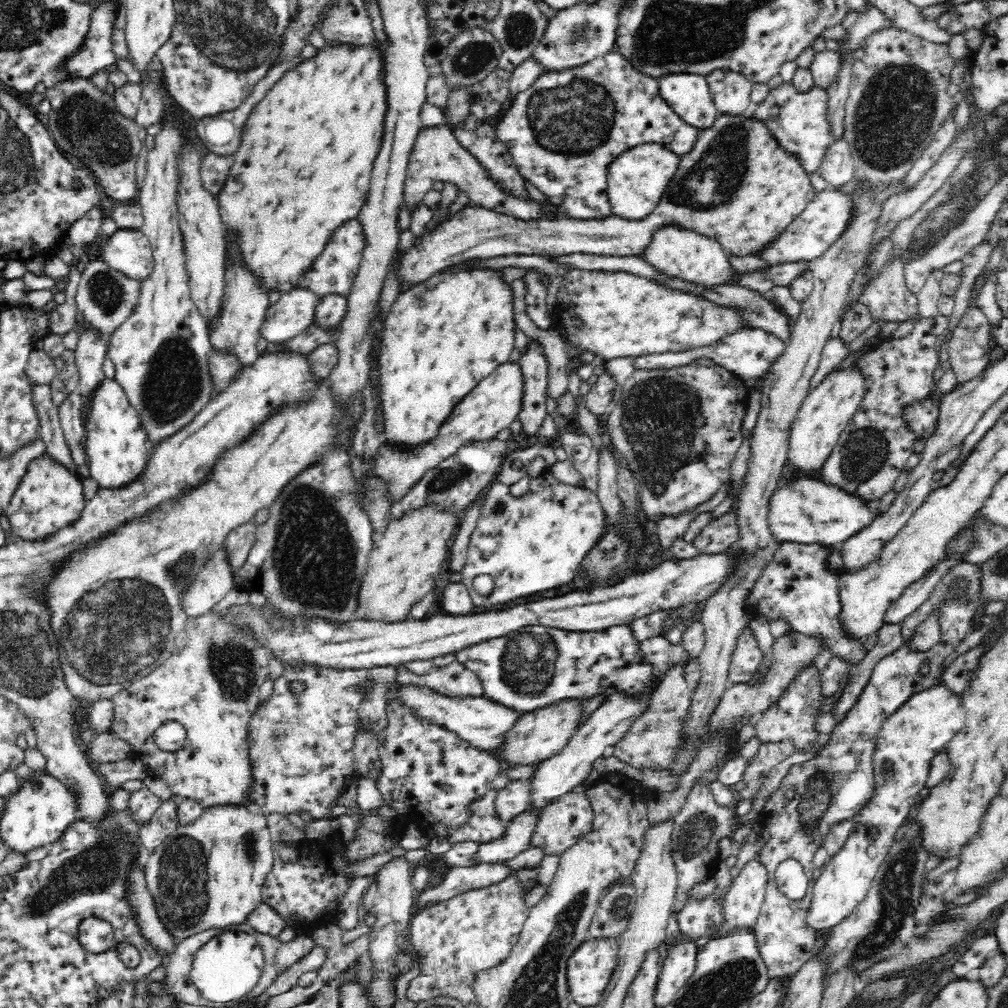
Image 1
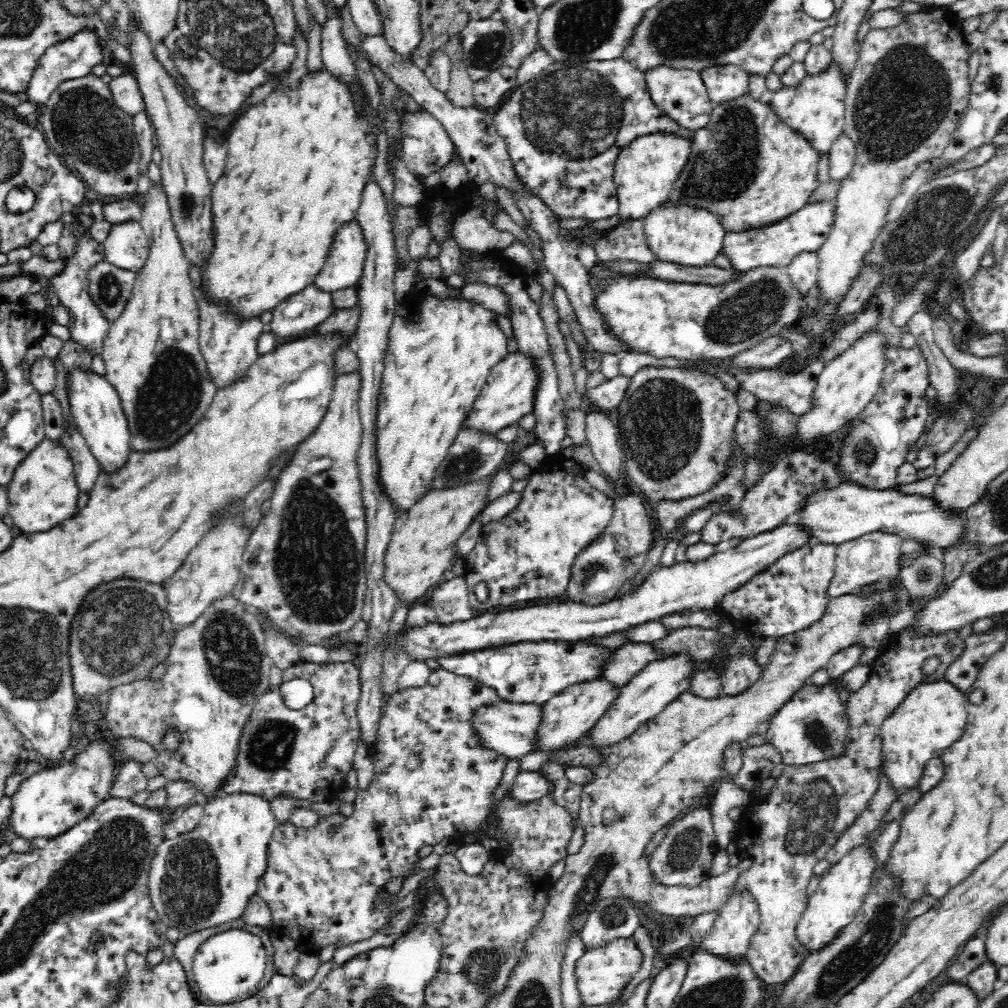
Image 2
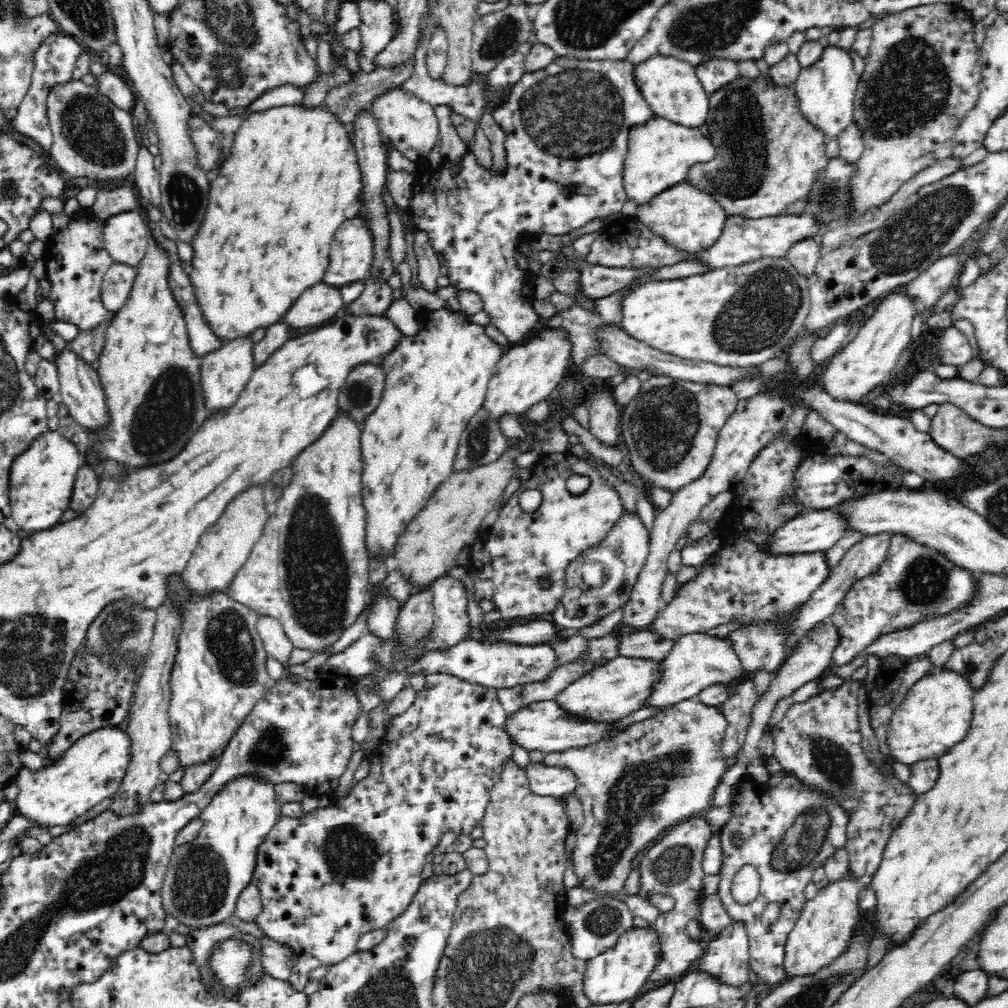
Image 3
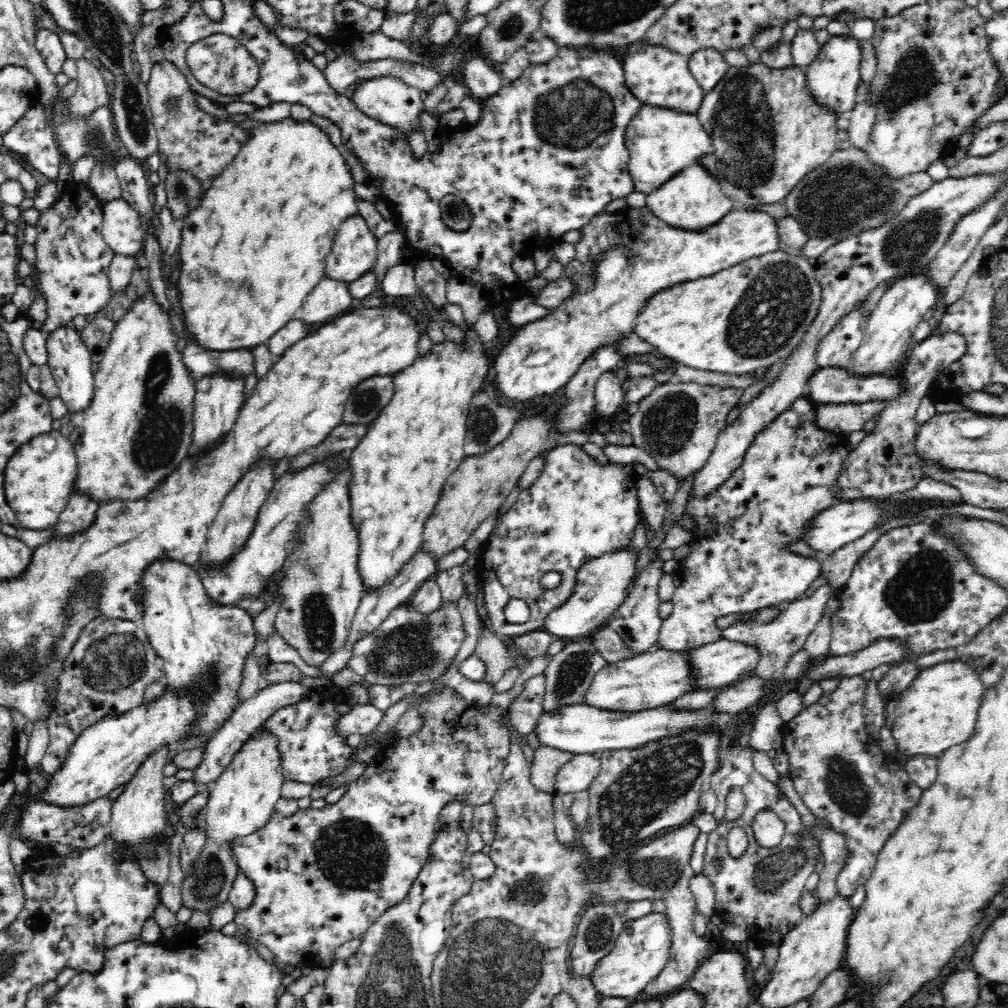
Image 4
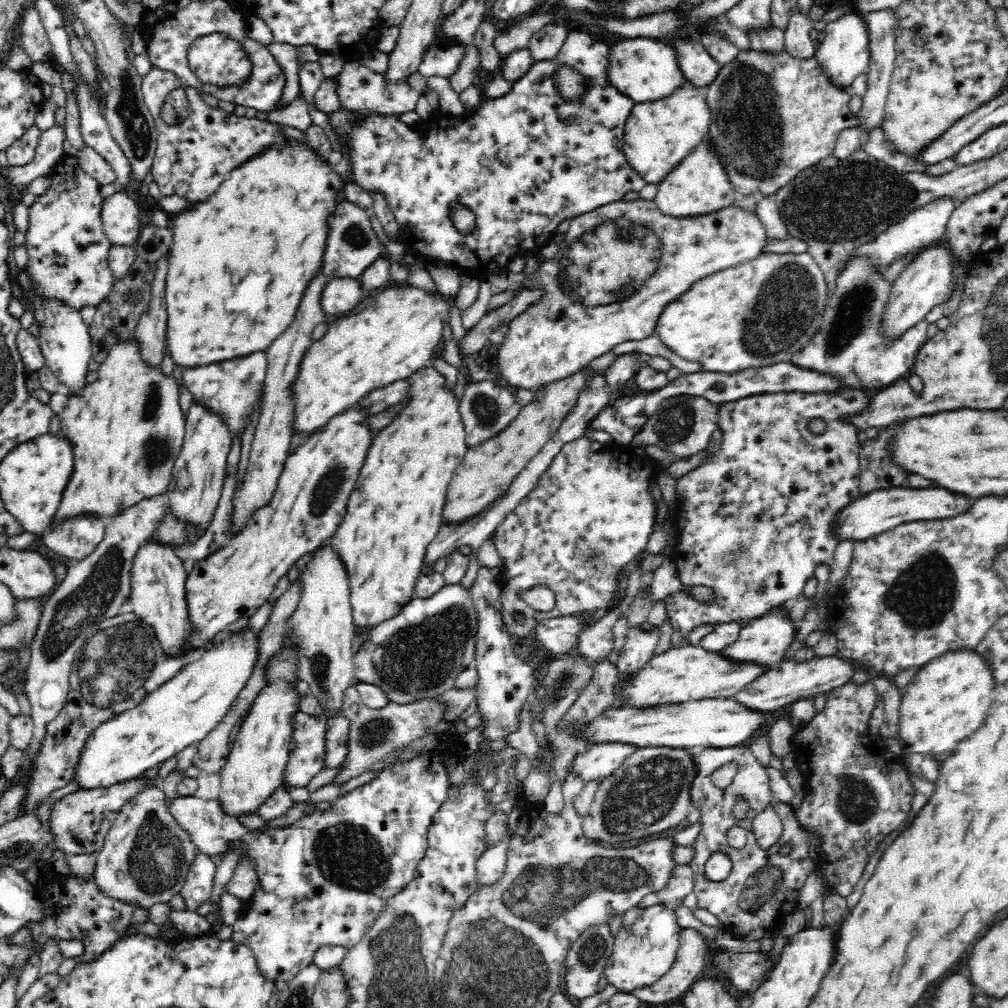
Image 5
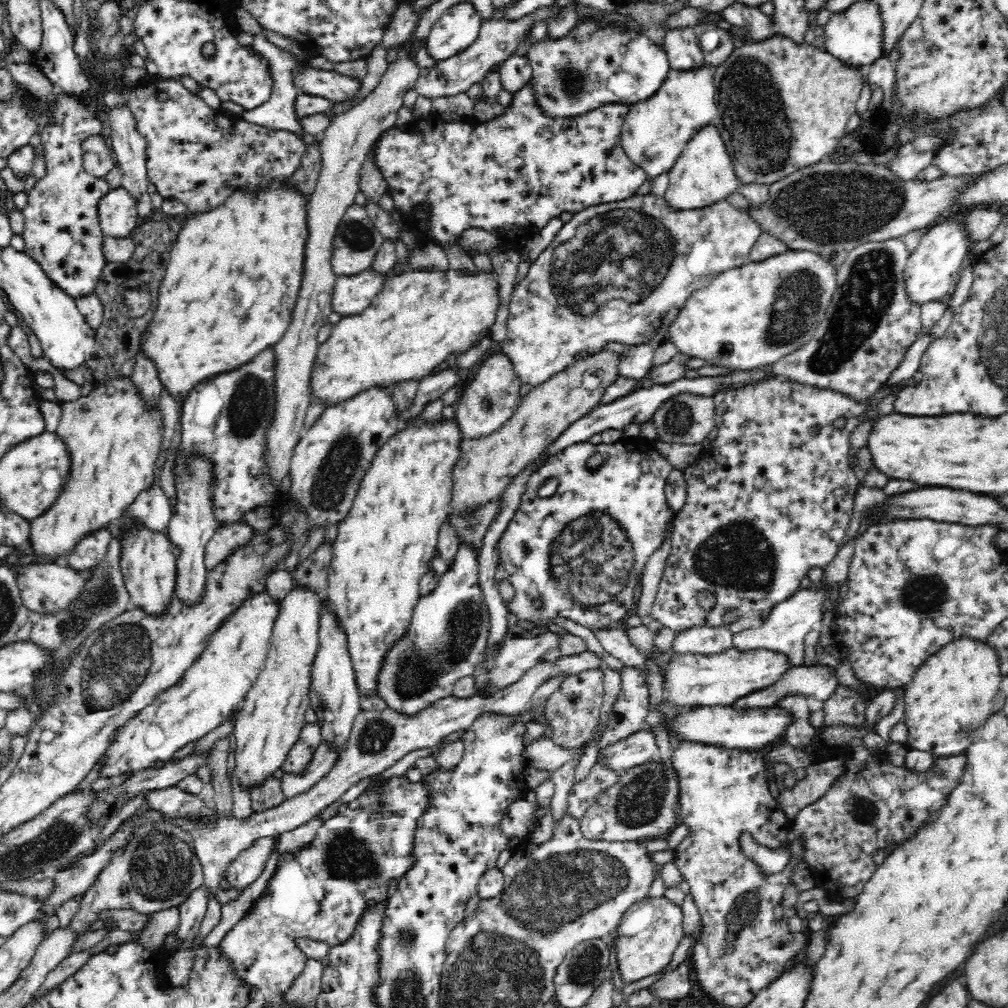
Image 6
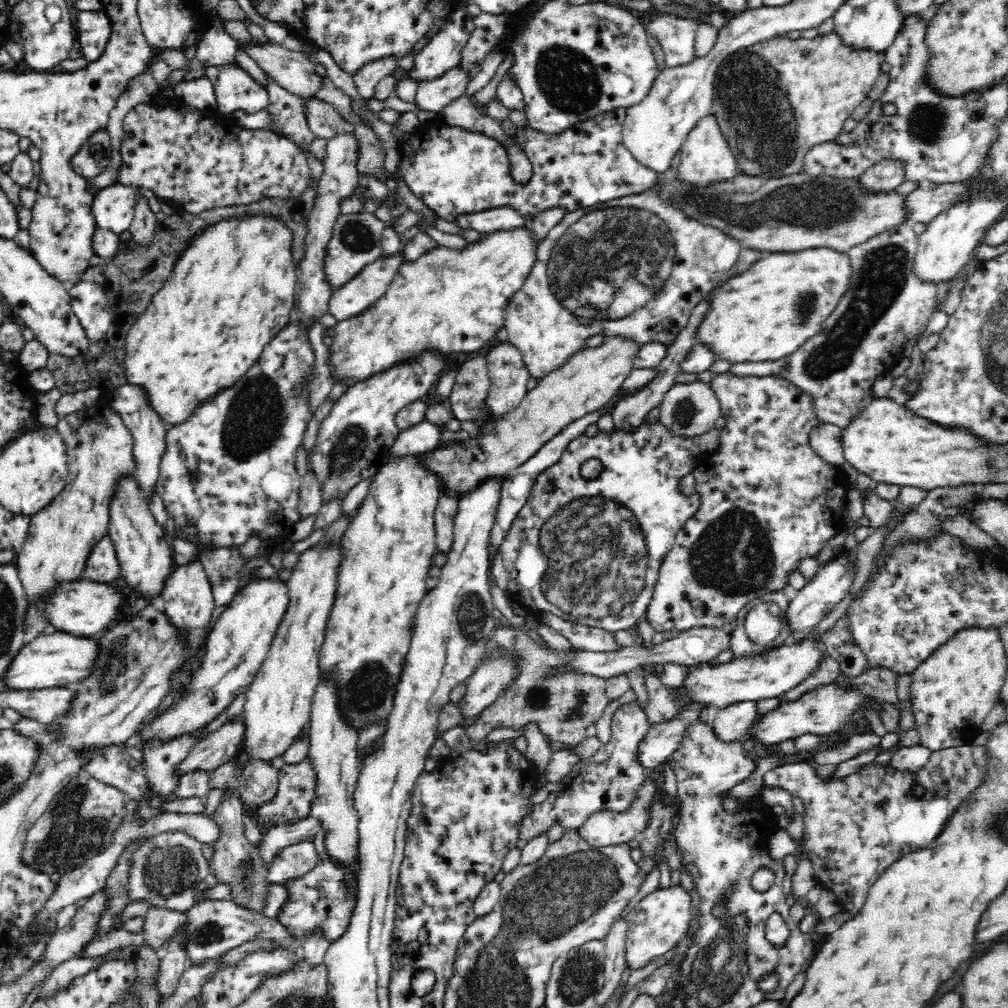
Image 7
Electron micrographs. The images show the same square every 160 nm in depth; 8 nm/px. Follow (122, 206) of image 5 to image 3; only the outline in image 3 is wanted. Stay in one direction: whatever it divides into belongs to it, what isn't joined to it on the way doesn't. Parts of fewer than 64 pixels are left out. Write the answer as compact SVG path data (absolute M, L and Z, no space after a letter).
M143 211L118 214L104 222L103 246L114 263L136 270L147 254L150 233Z

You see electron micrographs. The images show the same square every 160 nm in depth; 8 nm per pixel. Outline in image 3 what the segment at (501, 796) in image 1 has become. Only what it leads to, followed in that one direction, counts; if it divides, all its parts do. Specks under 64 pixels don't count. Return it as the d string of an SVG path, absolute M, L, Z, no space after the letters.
M530 762L525 769L530 792L540 796L563 799L575 790L575 776L572 771L561 767L546 766Z

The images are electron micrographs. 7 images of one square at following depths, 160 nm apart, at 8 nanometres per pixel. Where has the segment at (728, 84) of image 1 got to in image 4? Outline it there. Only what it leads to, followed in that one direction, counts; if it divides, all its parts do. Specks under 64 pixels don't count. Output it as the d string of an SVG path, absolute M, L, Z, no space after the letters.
M714 49L695 52L689 57L689 69L705 92L710 92L728 72L729 64L724 55Z

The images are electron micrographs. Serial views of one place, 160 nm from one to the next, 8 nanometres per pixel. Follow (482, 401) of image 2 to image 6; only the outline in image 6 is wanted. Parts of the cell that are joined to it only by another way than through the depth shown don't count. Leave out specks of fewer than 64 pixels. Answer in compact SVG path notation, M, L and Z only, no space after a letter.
M653 193L646 195L634 194L624 202L610 202L590 206L587 210L574 214L571 221L564 224L558 232L552 243L544 250L534 262L531 262L528 275L520 285L514 288L510 304L508 306L506 338L497 346L499 352L504 354L509 363L516 379L521 384L530 384L530 386L540 386L552 376L558 375L559 372L576 364L578 360L595 356L607 349L607 345L618 342L628 346L638 344L648 344L650 347L659 346L661 343L668 341L668 325L674 320L677 312L684 306L691 292L700 288L701 285L711 282L720 272L726 272L730 268L739 268L740 266L751 262L750 254L754 244L763 234L763 228L757 220L753 218L751 212L747 210L738 210L728 202L718 202L707 208L692 211L678 211L670 209L666 205L663 196L656 196Z

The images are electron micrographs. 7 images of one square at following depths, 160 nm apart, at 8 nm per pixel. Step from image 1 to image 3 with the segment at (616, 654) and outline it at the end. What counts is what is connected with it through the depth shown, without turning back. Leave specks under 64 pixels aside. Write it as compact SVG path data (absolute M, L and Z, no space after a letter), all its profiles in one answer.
M474 638L464 639L462 642L447 649L438 649L420 656L416 664L408 664L406 673L429 675L441 672L471 684L480 684L492 689L515 688L518 685L544 683L550 679L552 672L560 666L558 652L553 644L506 644L484 643Z

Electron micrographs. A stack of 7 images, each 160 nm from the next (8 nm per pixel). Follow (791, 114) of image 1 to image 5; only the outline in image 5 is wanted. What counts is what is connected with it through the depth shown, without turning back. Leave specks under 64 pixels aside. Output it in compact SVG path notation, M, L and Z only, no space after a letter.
M850 9L847 16L827 24L824 28L824 39L817 45L813 56L825 74L825 78L832 86L850 90L856 76L869 70L869 36L865 24L862 23L862 14Z

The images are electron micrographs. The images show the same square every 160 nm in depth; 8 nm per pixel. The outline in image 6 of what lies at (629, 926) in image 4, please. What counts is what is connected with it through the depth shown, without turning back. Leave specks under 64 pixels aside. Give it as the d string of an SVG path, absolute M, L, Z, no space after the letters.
M666 897L650 898L640 901L638 910L628 907L617 926L616 960L618 961L618 976L623 982L638 982L648 976L662 974L666 966L672 962L672 956L678 944L684 937L682 925L682 909Z

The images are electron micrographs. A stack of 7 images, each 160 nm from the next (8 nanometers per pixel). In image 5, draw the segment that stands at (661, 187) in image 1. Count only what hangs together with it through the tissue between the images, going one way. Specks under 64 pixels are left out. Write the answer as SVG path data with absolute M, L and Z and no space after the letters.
M690 81L684 88L674 92L667 99L635 103L624 130L623 149L630 166L648 184L662 182L666 175L674 170L682 160L695 151L696 147L706 142L705 136L711 126L711 116L705 103L704 90L694 87Z

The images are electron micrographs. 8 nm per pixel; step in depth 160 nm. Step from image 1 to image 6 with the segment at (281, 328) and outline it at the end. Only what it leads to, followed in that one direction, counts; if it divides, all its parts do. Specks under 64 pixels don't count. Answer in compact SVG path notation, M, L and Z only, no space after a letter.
M366 270L356 275L337 277L331 307L341 316L360 314L384 286L387 277Z

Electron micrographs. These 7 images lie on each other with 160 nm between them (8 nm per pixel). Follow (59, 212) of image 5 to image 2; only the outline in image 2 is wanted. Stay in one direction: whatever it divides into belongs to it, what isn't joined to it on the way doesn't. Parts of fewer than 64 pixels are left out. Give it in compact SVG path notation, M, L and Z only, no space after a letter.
M81 232L77 236L72 256L65 261L66 267L56 276L50 278L60 303L66 306L69 312L69 333L71 340L89 355L100 356L104 351L106 336L111 323L108 322L96 308L88 294L88 270L96 266L96 262L102 262L104 251L102 244L89 236L87 232Z

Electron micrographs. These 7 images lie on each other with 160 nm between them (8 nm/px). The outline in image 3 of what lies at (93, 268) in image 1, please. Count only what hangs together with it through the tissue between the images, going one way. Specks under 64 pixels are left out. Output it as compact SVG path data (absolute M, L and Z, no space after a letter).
M114 263L99 284L100 298L112 315L126 304L137 273L133 267Z

